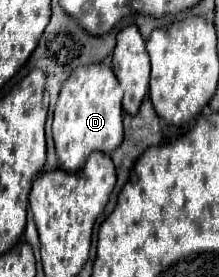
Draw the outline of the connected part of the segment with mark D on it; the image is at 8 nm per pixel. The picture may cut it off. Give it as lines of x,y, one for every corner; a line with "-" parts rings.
92,63
72,71
60,89
52,121
60,167
64,171
78,171
92,151
112,153
122,143
122,117
122,87
108,65

